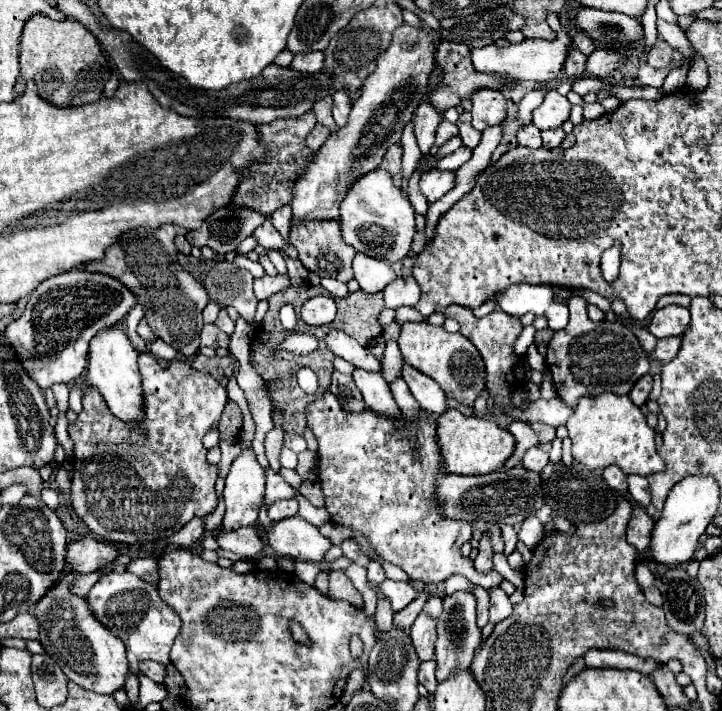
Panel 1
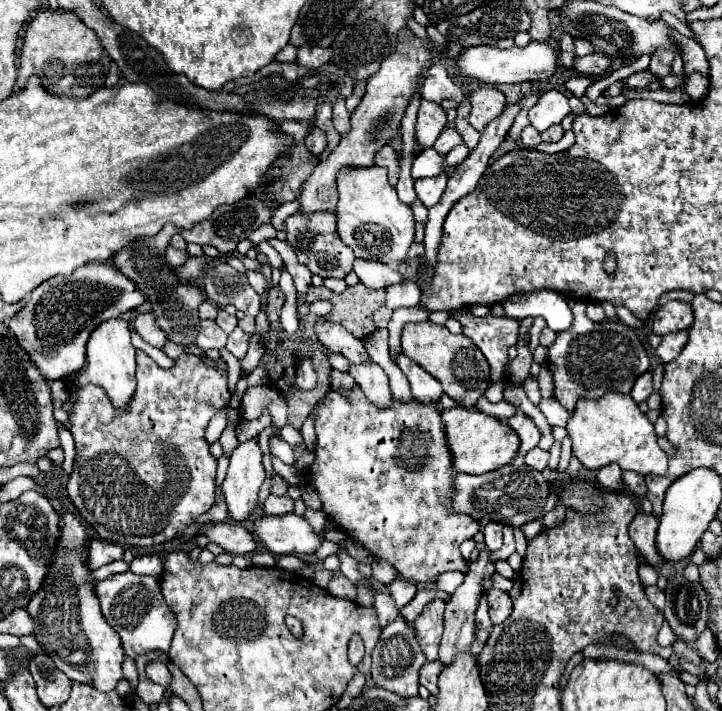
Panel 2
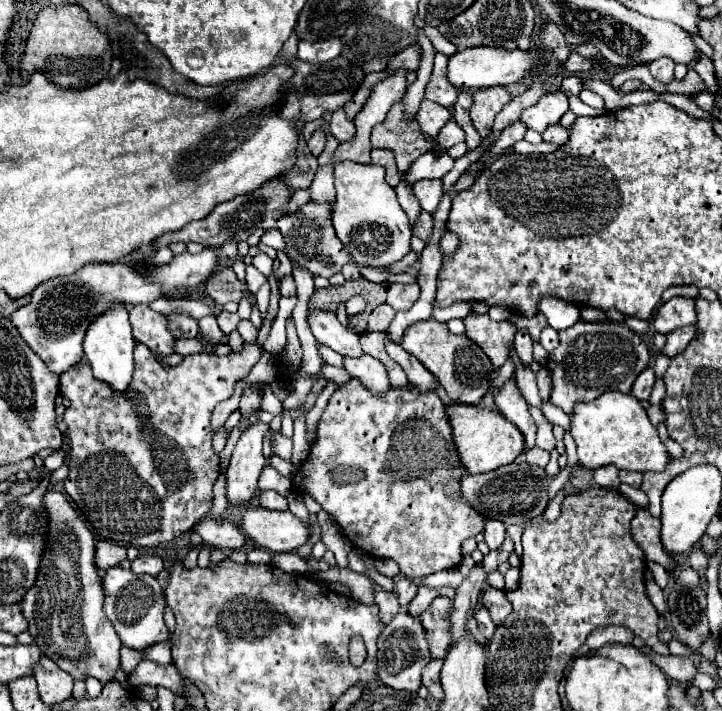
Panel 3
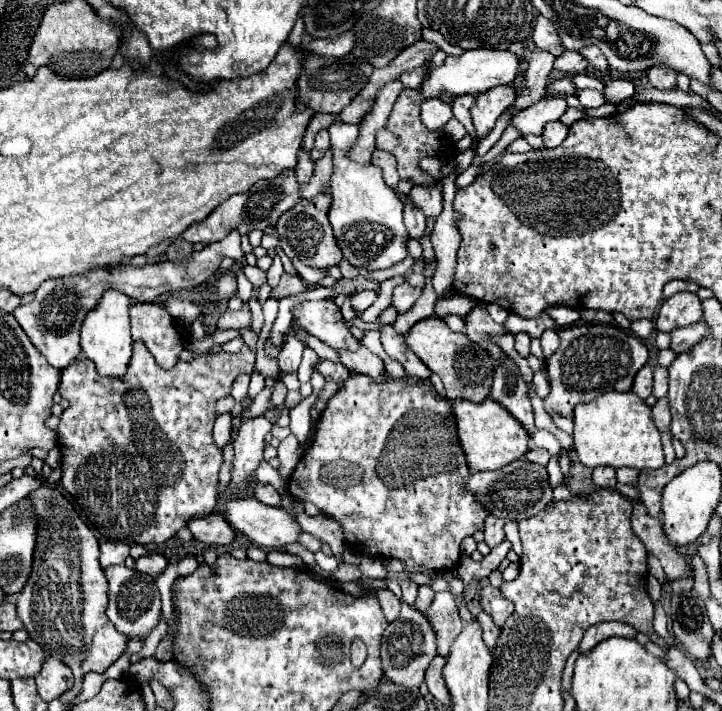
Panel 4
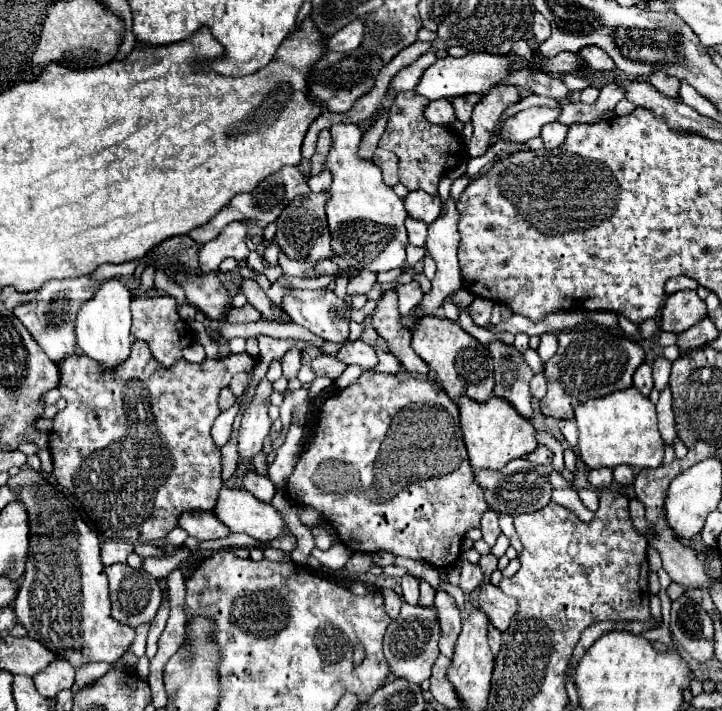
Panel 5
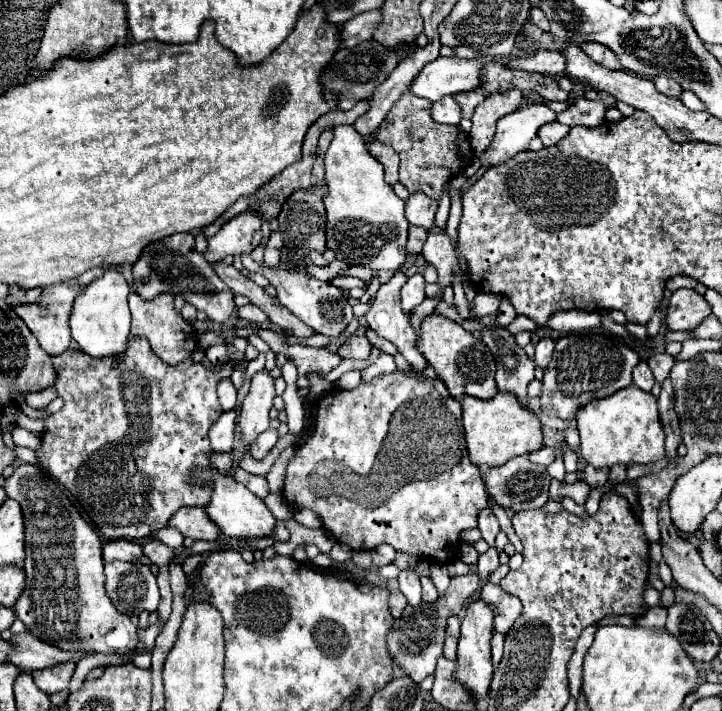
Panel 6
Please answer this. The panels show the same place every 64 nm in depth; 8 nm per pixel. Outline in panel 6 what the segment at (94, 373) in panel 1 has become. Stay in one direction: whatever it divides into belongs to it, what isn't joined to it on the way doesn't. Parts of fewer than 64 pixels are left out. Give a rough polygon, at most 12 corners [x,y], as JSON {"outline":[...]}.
{"outline":[[106,270],[74,300],[74,342],[90,356],[124,352],[130,286]]}

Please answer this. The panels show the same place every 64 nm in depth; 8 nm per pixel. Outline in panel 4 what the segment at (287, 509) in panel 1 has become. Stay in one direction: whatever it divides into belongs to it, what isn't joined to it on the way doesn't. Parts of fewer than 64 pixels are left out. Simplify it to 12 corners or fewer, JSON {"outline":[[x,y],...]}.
{"outline":[[254,482],[254,498],[278,506],[280,496],[274,486]]}

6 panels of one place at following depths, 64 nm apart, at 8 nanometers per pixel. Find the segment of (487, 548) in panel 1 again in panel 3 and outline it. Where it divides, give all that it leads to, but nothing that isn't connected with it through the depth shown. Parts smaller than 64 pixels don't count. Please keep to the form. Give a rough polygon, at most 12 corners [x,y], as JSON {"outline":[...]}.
{"outline":[[474,568],[458,586],[452,606],[452,642],[466,634],[466,618],[486,584]]}

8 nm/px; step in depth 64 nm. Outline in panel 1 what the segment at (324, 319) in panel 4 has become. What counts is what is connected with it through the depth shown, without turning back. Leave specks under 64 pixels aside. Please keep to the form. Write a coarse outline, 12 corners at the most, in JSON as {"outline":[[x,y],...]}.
{"outline":[[344,330],[324,336],[326,346],[356,368],[380,370],[380,362]]}

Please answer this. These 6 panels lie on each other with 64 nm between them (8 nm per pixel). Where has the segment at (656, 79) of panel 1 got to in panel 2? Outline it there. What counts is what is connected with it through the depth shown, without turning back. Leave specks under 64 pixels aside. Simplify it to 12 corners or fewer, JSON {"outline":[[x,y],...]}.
{"outline":[[648,70],[626,78],[626,88],[642,90],[654,76]]}

